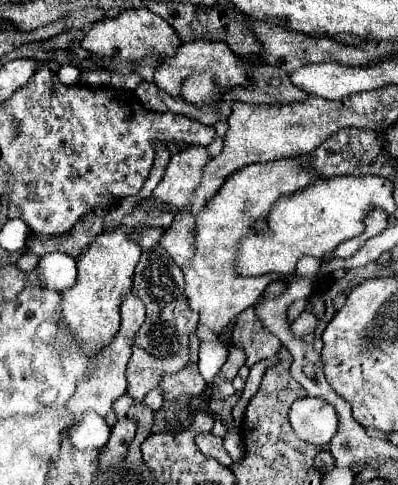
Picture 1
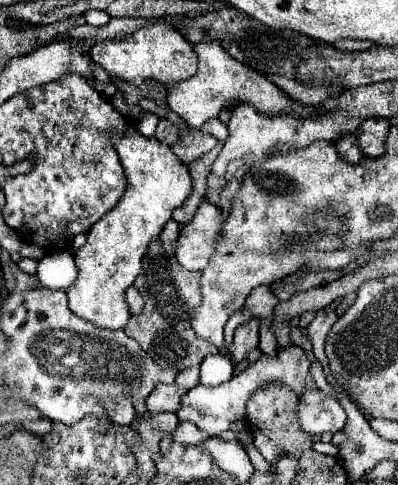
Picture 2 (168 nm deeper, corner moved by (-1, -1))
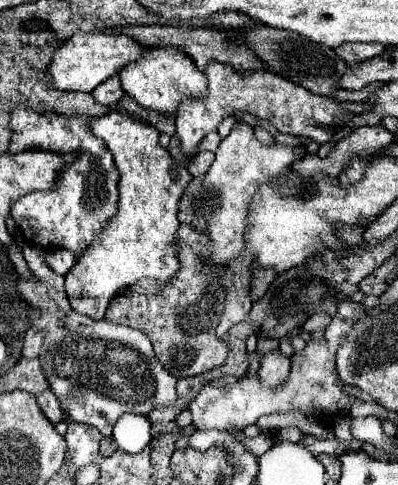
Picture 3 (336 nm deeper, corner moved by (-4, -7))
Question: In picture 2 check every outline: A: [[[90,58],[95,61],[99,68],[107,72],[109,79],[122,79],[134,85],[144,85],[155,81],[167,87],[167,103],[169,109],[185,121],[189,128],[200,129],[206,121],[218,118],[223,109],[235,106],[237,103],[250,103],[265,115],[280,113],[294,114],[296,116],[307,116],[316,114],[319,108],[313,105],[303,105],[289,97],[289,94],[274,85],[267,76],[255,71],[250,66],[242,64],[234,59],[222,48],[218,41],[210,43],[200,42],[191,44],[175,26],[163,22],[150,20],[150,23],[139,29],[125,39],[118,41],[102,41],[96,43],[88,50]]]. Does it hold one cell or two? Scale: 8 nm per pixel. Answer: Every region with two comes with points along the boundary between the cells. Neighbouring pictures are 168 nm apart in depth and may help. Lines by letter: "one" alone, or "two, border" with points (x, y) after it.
A: two, border (193, 44), (192, 47), (196, 55), (197, 64), (195, 72), (188, 78), (167, 87)

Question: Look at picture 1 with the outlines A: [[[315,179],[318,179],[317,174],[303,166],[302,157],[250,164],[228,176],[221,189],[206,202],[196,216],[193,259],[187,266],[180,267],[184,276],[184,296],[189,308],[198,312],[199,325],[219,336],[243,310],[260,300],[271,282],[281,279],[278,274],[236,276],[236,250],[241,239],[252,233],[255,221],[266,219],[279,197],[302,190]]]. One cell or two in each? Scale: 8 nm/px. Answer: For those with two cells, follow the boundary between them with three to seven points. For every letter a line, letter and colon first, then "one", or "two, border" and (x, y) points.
A: one

